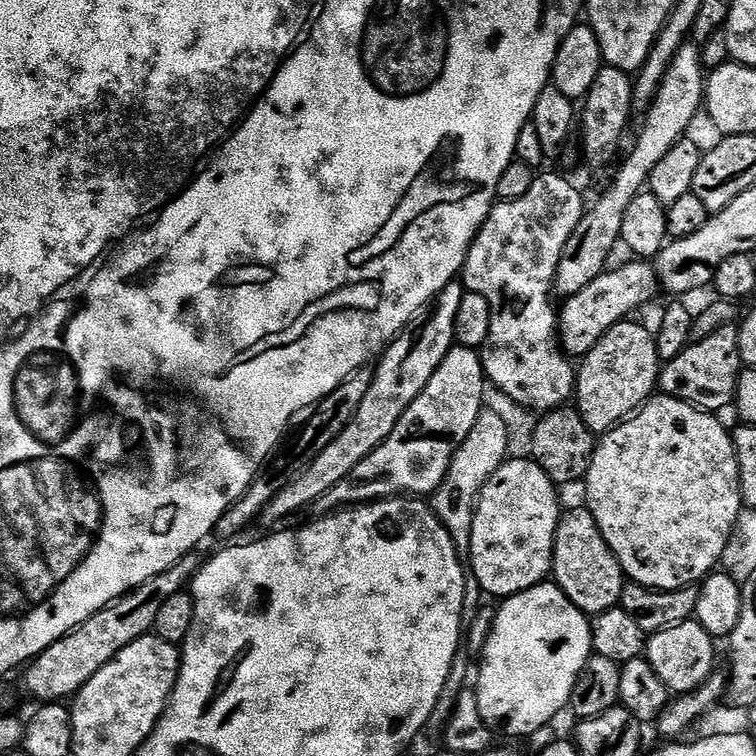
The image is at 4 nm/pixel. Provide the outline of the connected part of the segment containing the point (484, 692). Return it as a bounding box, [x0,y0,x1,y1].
[474,582,593,738]

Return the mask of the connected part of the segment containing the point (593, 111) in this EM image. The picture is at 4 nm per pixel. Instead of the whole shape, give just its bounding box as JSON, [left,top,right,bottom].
[580,65,636,168]

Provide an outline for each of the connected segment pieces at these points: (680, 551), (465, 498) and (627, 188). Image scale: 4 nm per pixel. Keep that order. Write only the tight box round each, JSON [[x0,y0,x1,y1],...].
[[585,394,742,592],[434,406,509,554],[554,42,706,298]]

